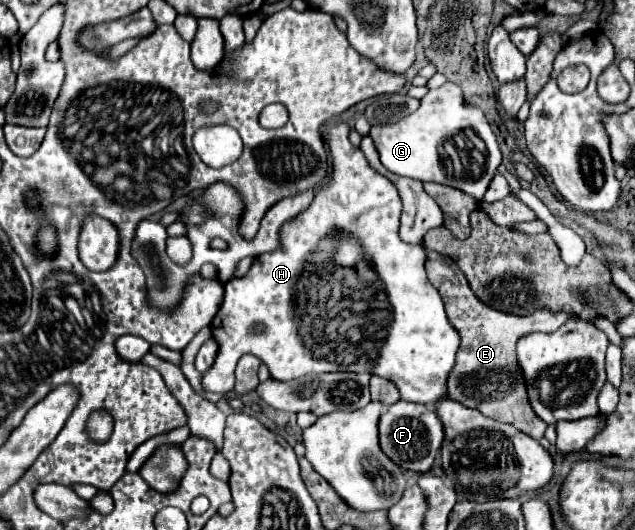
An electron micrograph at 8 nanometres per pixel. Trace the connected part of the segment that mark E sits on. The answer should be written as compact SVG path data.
M427 251L427 275L435 289L441 293L445 303L445 311L453 327L461 335L461 347L457 351L457 363L449 375L449 397L463 403L465 407L479 409L483 415L497 419L501 423L515 425L519 431L527 433L533 439L543 439L547 425L535 415L529 405L527 387L523 379L523 371L517 363L515 345L517 339L529 333L551 333L561 327L573 315L567 313L551 313L551 311L535 311L535 315L513 317L503 311L497 311L475 297L465 279L463 271L455 265L451 257Z

